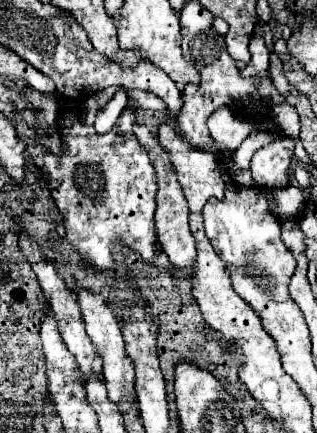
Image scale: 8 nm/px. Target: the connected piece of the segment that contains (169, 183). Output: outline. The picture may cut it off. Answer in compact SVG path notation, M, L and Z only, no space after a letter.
M135 124L135 136L137 140L147 148L151 160L153 160L153 166L157 170L157 184L159 184L159 190L157 190L157 210L155 210L155 228L157 228L157 240L163 248L163 252L169 256L169 260L183 272L187 272L189 276L193 274L193 256L195 256L195 240L189 232L189 224L187 224L187 216L189 216L189 208L187 208L187 200L183 196L183 190L181 190L181 184L177 182L177 176L175 176L175 170L173 170L173 164L169 160L169 154L163 150L163 146L159 144L157 136L151 134L145 126L141 124Z

